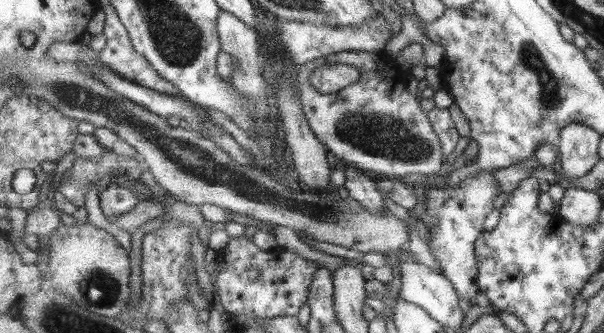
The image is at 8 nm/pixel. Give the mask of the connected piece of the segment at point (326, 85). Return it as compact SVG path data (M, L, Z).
M337 64L319 68L319 71L313 72L311 79L320 93L331 94L359 82L361 77L361 69L349 64Z

